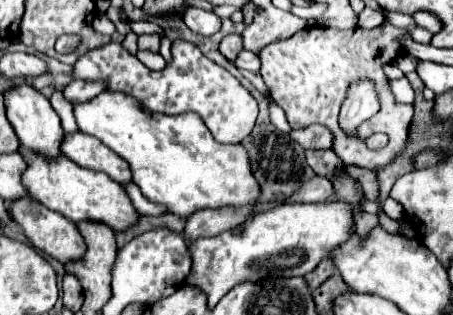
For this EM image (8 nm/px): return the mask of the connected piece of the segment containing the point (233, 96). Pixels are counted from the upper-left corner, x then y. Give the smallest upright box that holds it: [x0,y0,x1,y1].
[71,40,259,144]

